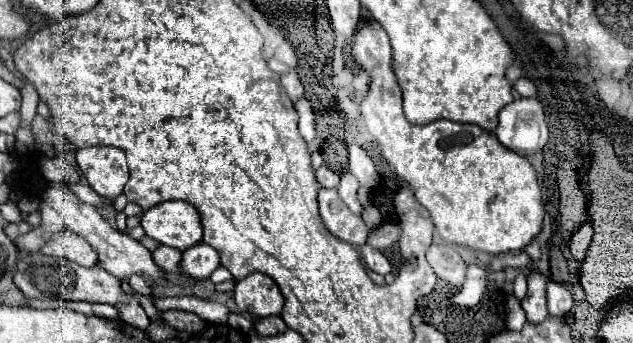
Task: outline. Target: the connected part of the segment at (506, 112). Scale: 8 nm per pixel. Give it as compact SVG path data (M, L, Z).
M519 98L499 112L499 126L495 136L509 150L531 156L549 140L543 104L537 98Z

